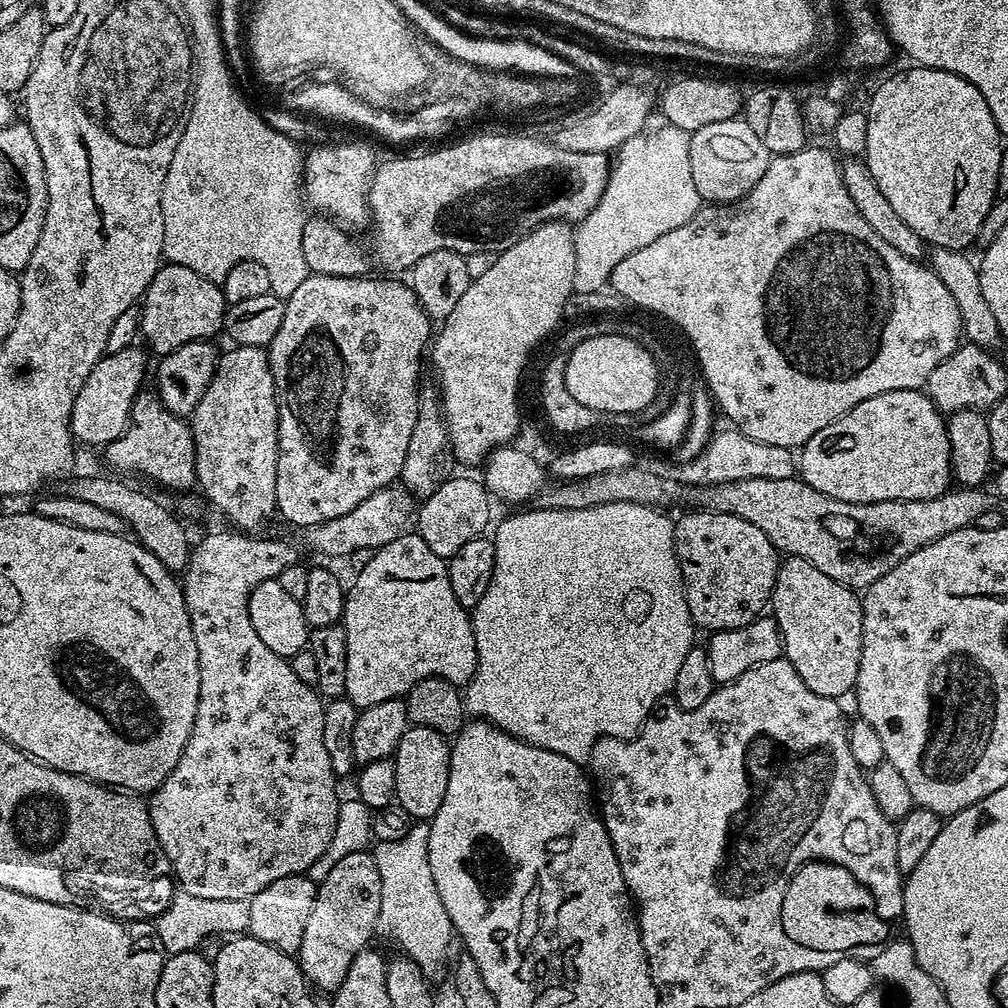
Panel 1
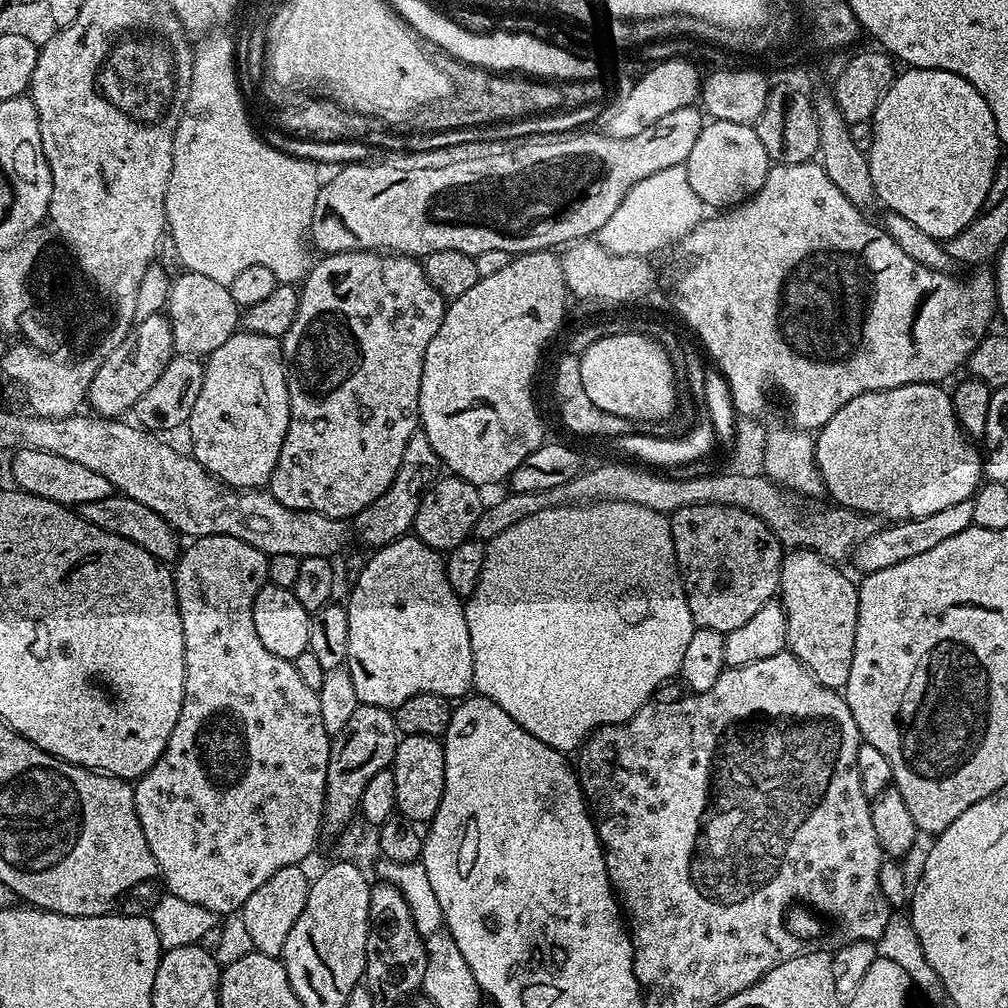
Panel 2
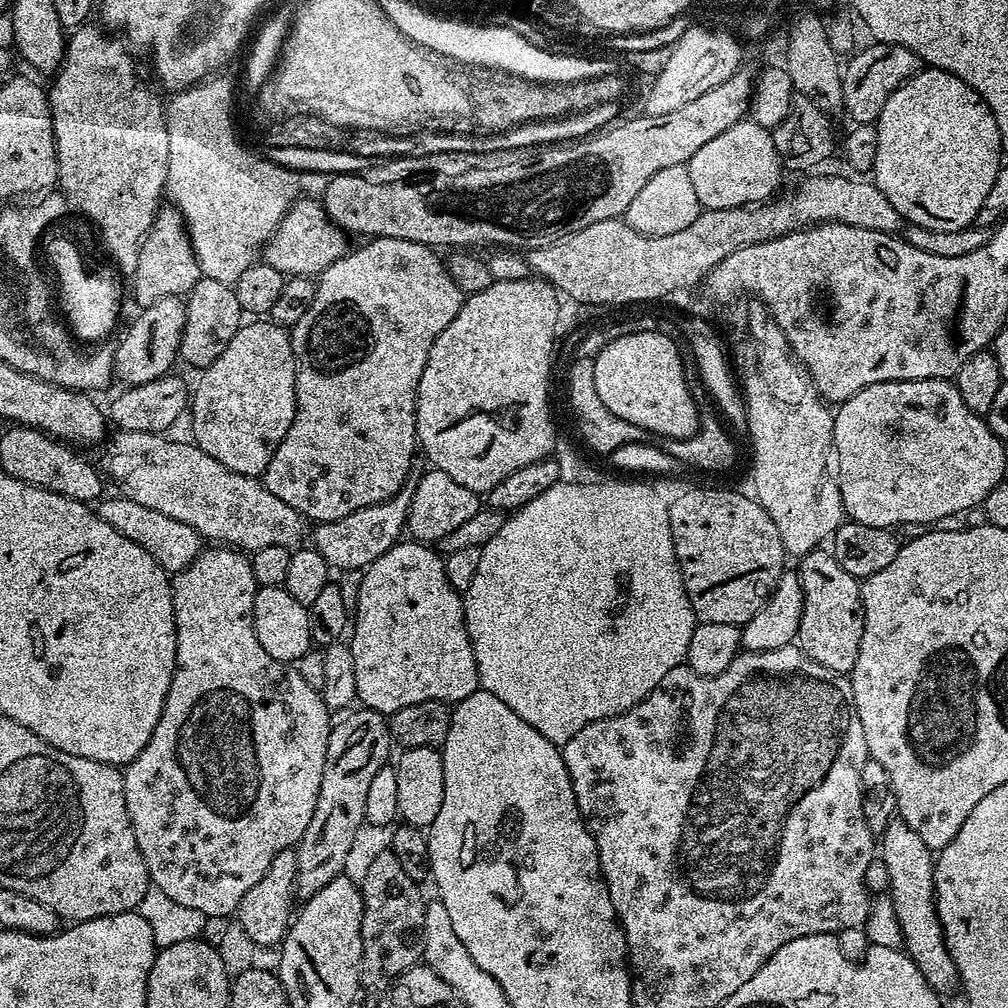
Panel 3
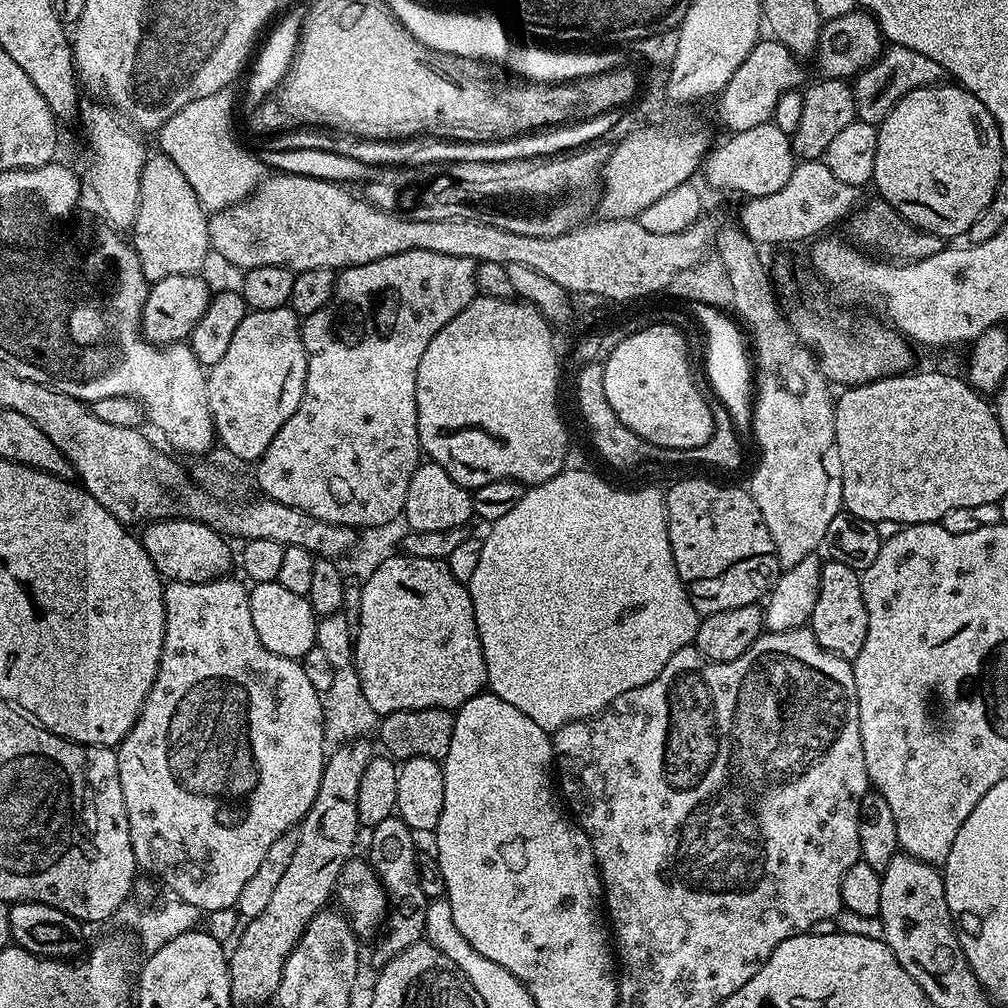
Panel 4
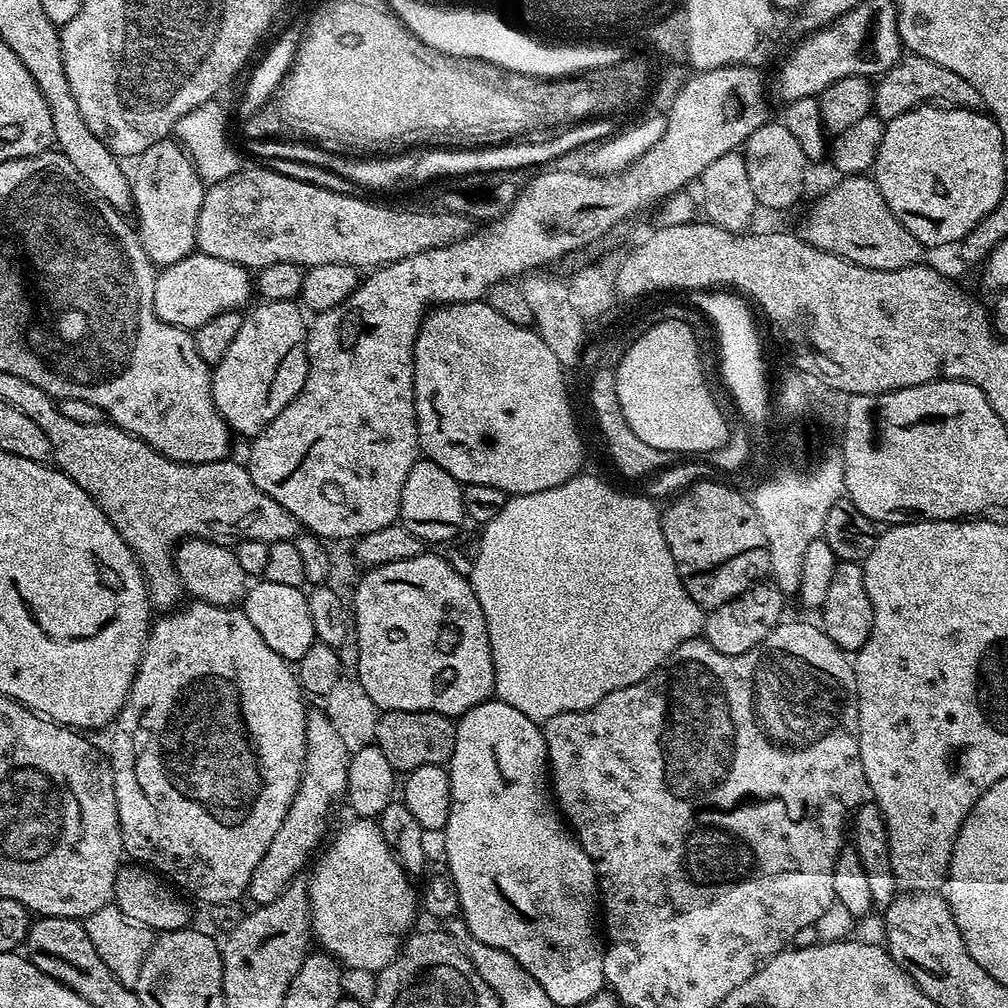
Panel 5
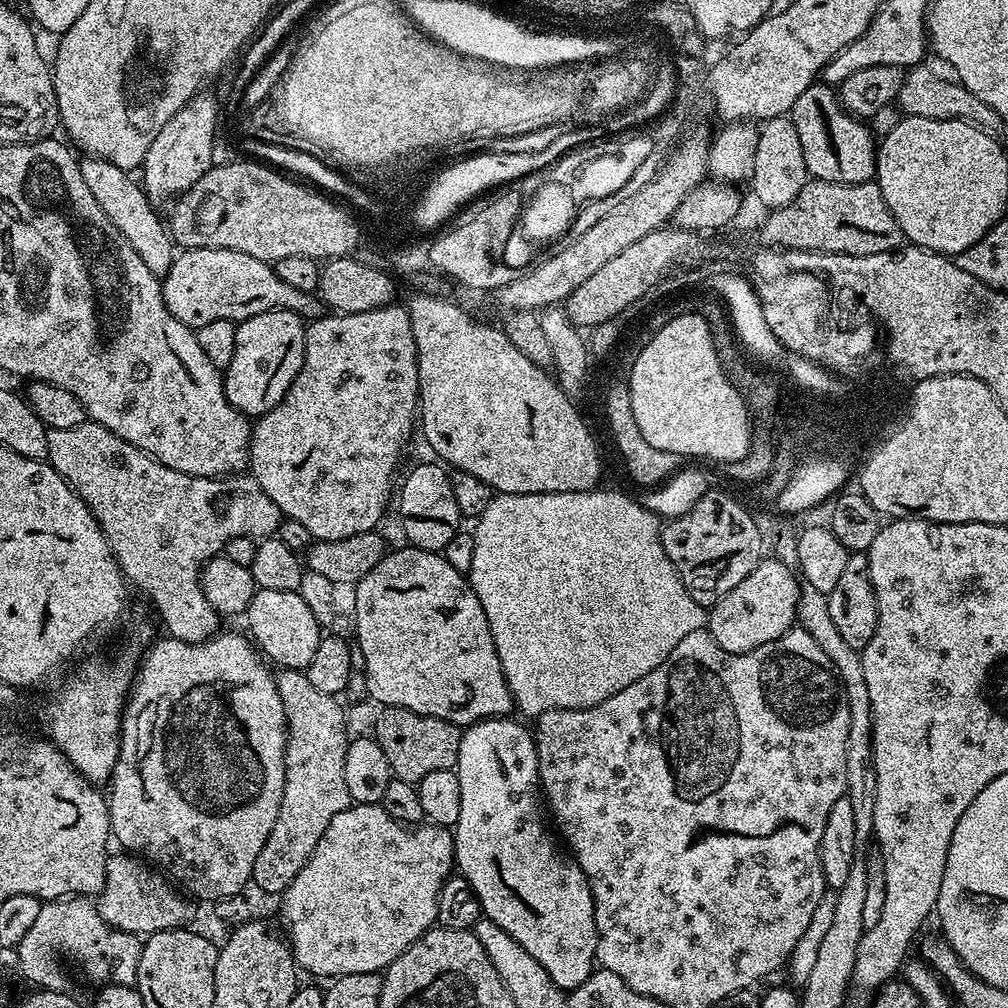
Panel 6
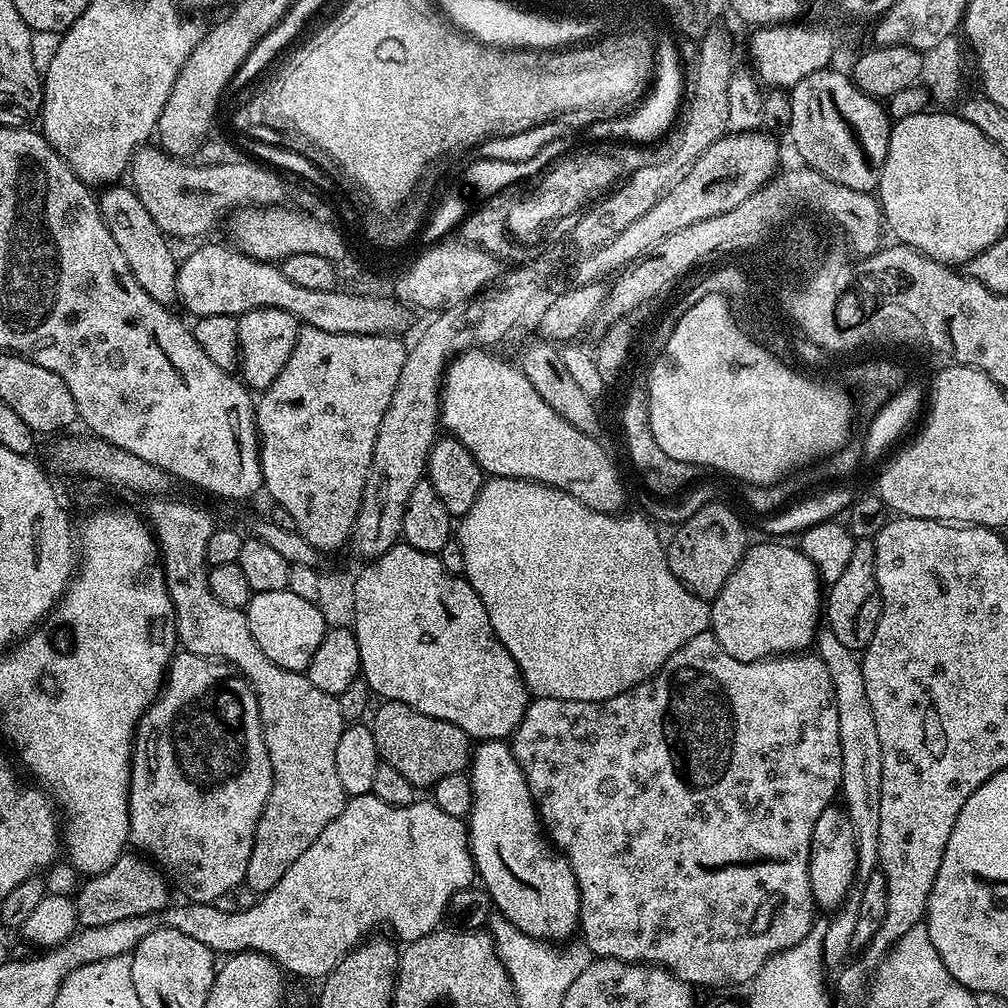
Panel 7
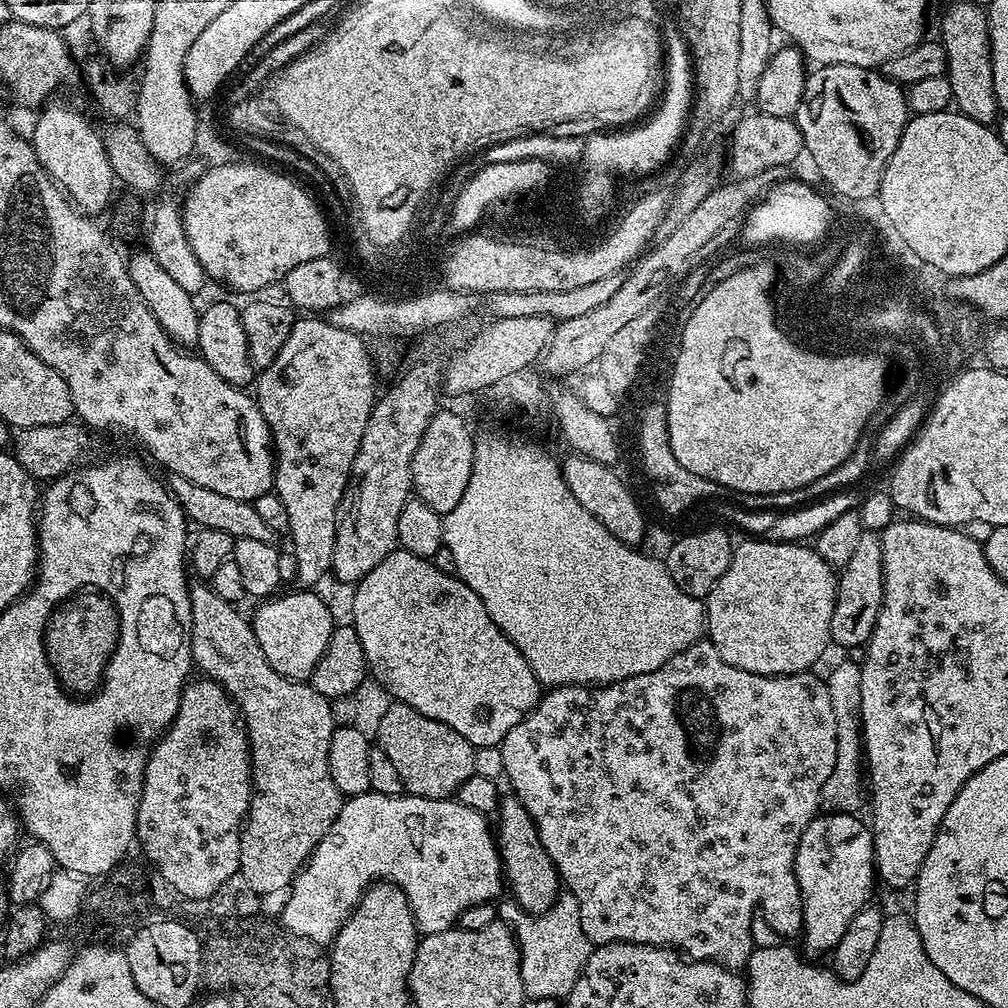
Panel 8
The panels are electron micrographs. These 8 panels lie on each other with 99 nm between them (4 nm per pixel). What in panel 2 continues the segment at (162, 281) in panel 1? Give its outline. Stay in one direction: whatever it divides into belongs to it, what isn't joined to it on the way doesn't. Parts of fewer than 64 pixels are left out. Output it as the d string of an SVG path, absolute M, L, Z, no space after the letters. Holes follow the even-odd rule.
M181 271L173 279L168 291L166 315L172 331L172 346L179 355L207 358L226 338L238 330L242 320L242 310L230 298L227 284L214 282L214 278L205 278L202 274Z

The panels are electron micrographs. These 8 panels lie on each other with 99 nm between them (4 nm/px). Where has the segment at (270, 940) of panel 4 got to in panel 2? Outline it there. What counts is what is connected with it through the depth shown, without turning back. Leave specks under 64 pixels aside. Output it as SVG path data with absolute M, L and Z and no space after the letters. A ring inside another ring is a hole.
M359 704L346 726L332 740L330 762L326 766L326 794L324 795L323 831L343 833L349 827L348 819L357 815L362 790L383 768L391 765L396 748L400 745L401 733L396 726L396 717L382 706Z

